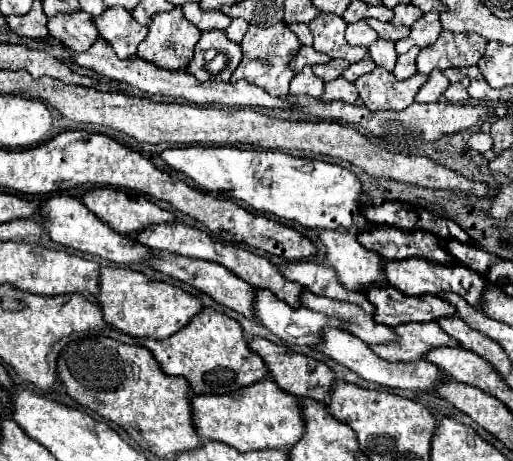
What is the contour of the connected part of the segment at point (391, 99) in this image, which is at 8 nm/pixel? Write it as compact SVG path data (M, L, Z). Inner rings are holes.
M376 67L372 73L362 75L354 85L360 93L360 99L366 103L368 109L406 109L414 103L418 89L428 81L428 77L416 73L406 81L398 81L390 71Z

